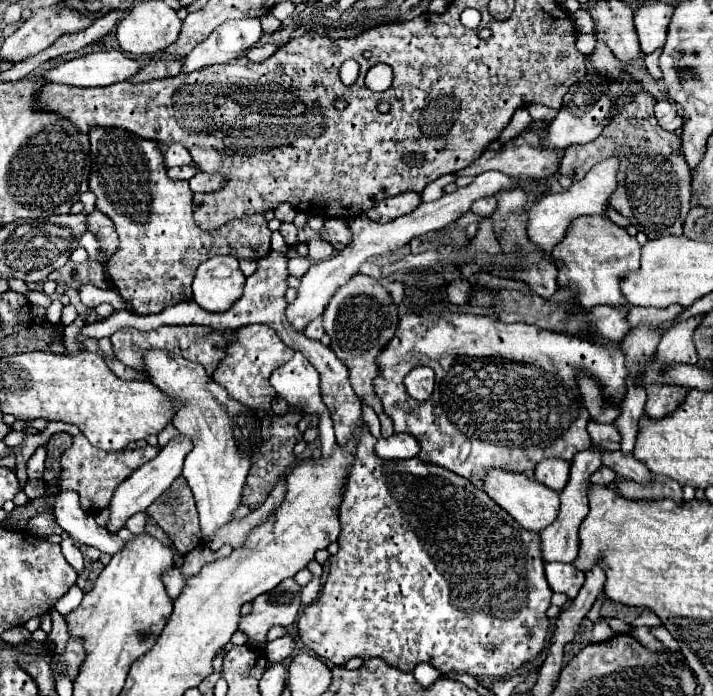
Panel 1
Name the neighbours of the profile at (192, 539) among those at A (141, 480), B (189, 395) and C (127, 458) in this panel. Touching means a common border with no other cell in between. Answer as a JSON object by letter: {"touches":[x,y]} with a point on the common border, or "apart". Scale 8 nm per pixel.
{"A":{"touches":[174,480]},"B":{"touches":[195,507]},"C":"apart"}

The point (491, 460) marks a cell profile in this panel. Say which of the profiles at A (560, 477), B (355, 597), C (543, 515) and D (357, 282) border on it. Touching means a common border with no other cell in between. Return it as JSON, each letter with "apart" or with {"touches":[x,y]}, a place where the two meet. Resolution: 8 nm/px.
{"A":{"touches":[549,458]},"B":{"touches":[443,467]},"C":{"touches":[508,471]},"D":{"touches":[378,373]}}

